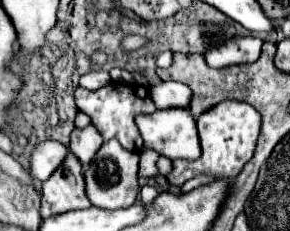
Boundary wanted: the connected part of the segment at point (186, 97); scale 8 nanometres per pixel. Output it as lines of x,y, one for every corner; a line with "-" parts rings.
160,81
150,87
152,101
156,103
158,109
168,109
168,107
188,107
190,103
190,89
184,83
178,81

